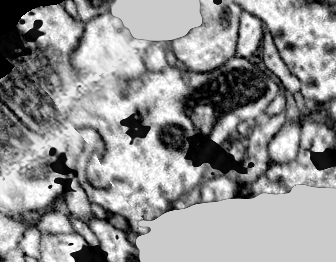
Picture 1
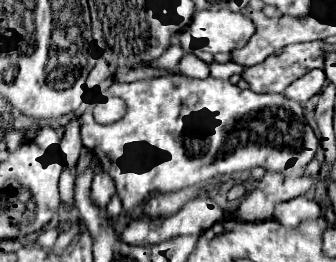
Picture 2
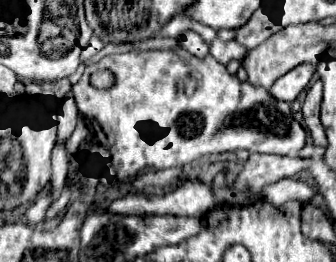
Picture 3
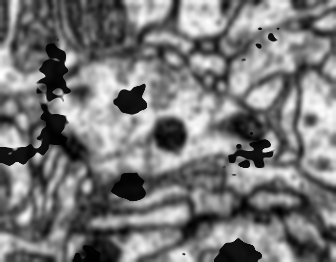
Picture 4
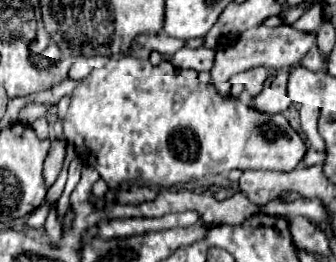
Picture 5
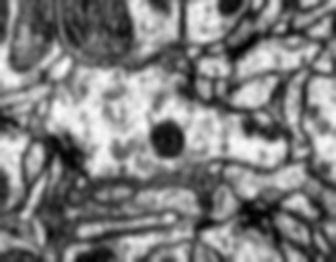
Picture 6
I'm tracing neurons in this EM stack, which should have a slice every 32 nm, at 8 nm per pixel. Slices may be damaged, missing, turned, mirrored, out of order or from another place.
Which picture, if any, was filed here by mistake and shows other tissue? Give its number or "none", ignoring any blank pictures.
none

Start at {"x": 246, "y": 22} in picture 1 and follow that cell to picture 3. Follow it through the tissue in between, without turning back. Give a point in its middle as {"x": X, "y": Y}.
{"x": 286, "y": 89}

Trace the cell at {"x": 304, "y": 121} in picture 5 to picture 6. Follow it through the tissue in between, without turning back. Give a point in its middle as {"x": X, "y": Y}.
{"x": 294, "y": 92}

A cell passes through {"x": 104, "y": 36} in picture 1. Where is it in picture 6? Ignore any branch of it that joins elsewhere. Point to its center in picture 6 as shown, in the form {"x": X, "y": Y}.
{"x": 207, "y": 20}

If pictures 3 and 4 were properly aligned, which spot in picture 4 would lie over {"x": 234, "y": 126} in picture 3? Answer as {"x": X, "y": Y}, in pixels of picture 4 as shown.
{"x": 212, "y": 133}

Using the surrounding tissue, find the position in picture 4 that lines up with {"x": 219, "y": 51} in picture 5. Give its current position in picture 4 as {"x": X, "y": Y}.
{"x": 236, "y": 57}

